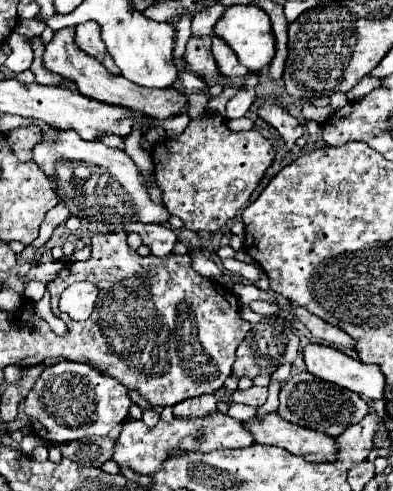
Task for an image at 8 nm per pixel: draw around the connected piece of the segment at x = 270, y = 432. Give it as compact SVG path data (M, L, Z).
M277 412L265 414L261 420L255 418L245 424L255 442L259 444L271 444L289 450L295 456L301 456L309 462L337 462L339 446L333 436L315 432L315 430L305 430L303 426L291 424L283 420Z

